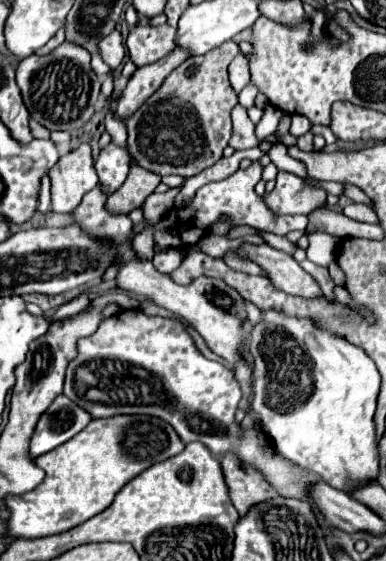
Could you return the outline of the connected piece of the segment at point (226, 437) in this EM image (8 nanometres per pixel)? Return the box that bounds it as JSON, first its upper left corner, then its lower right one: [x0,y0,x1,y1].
[64,308,332,532]

